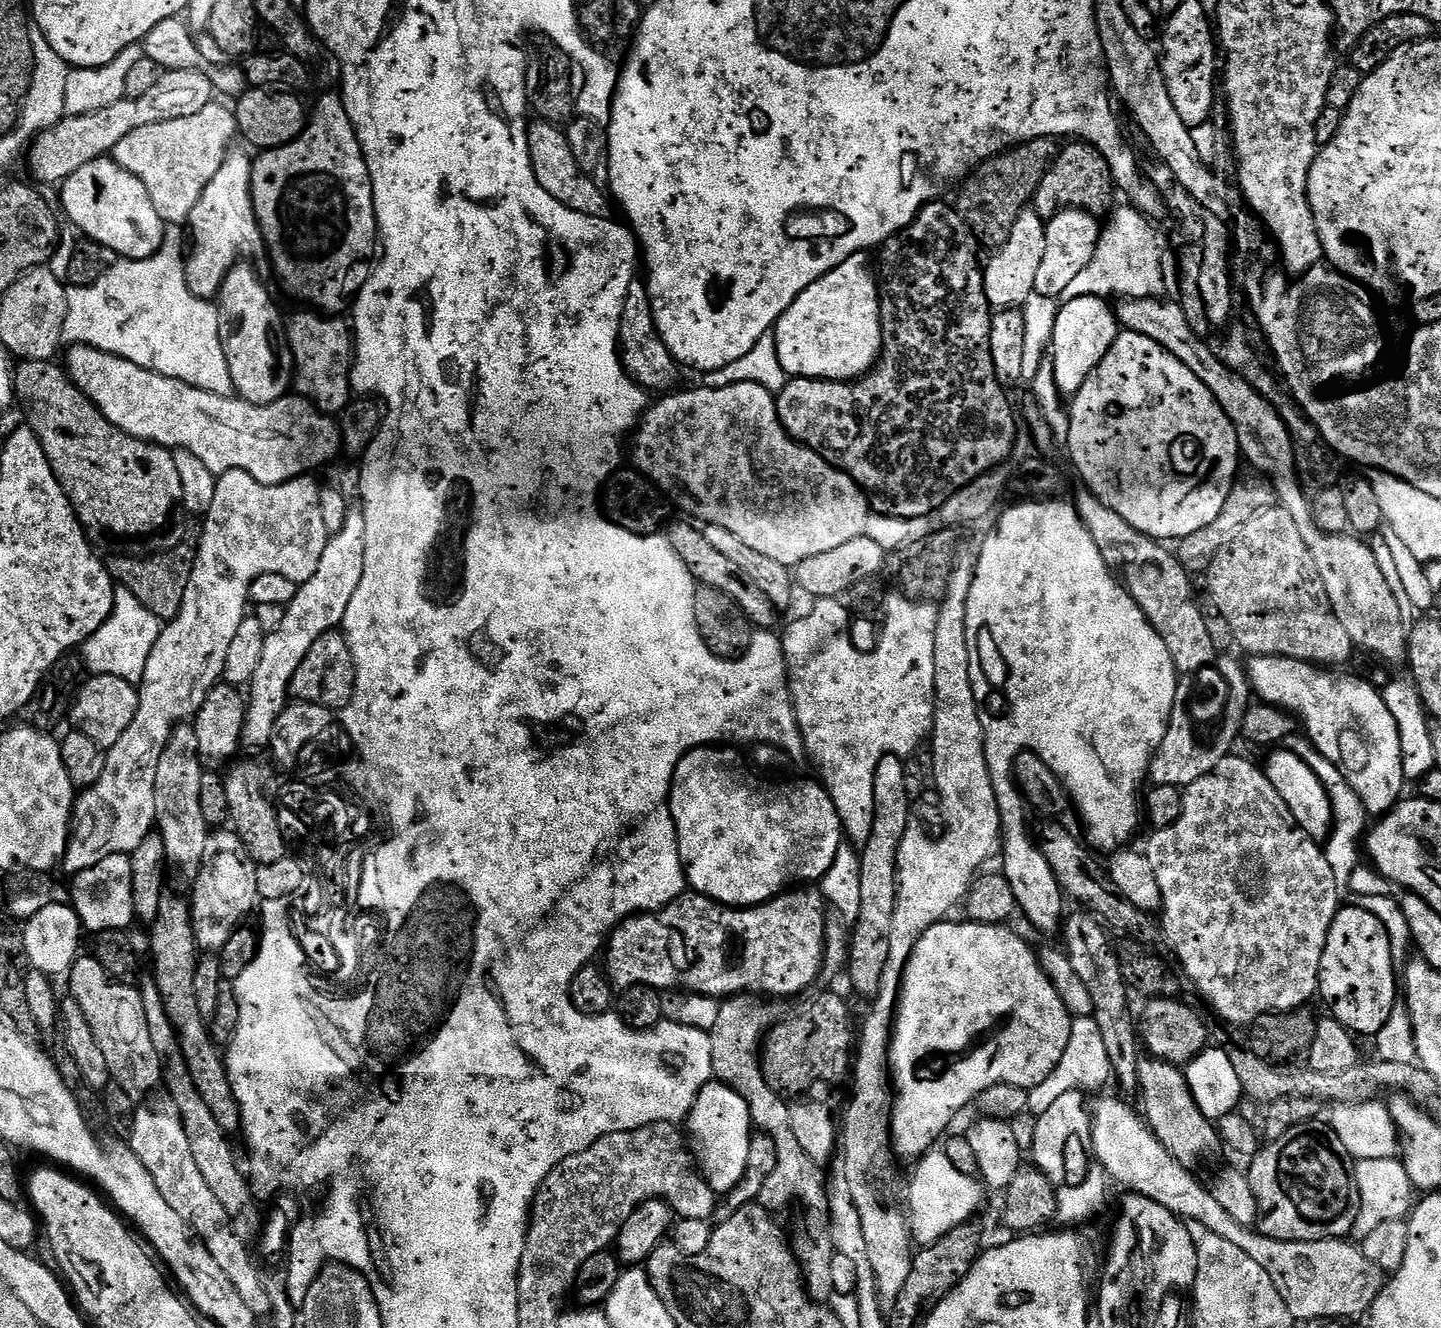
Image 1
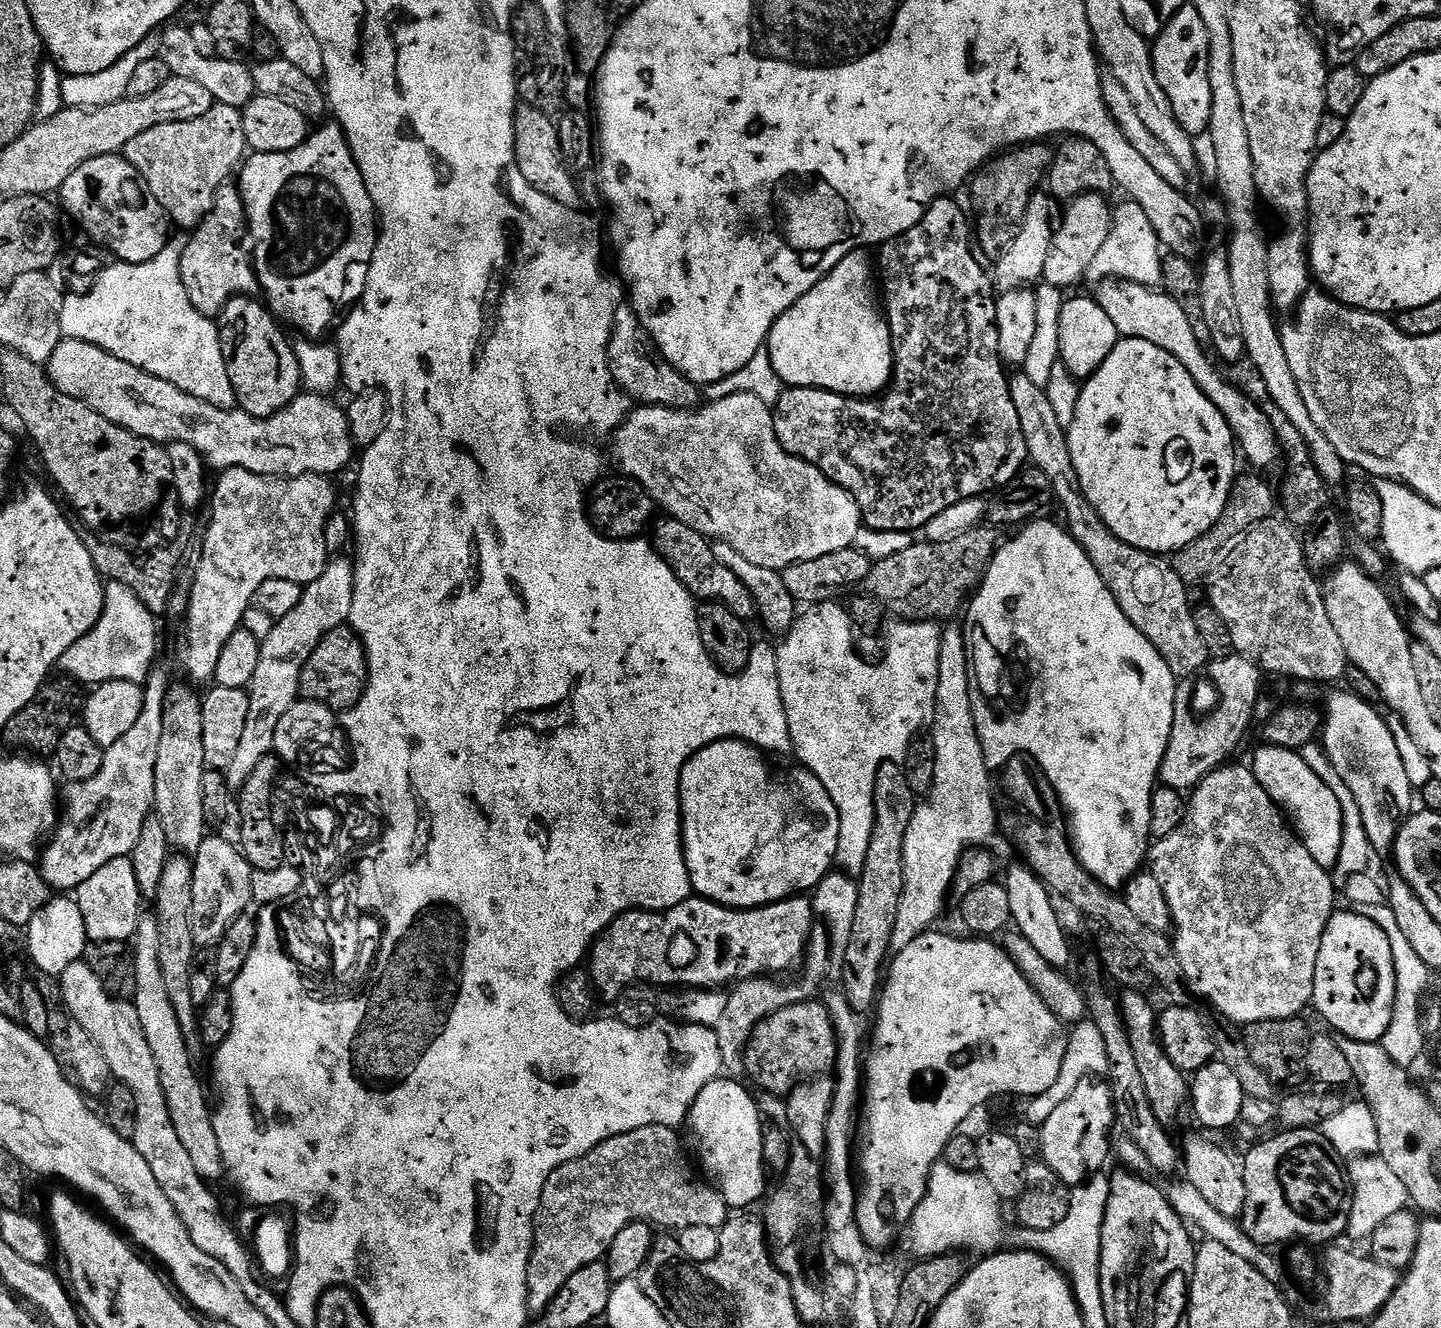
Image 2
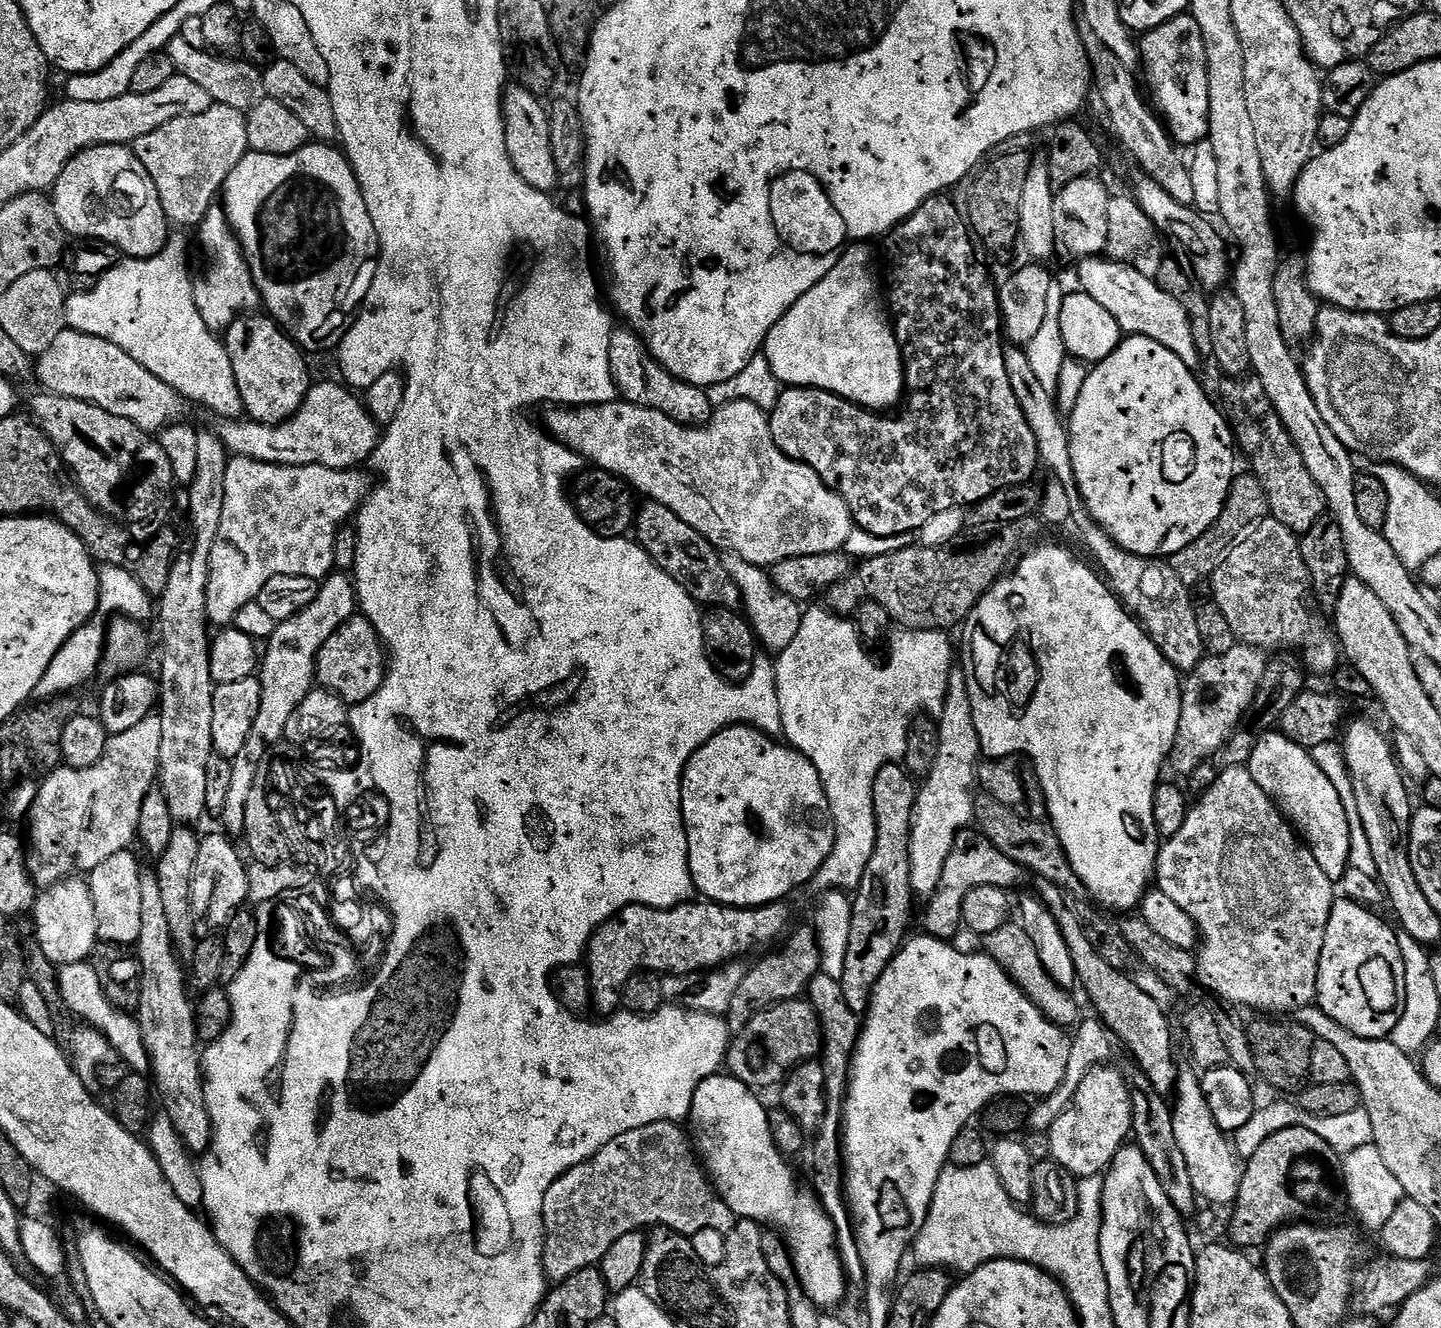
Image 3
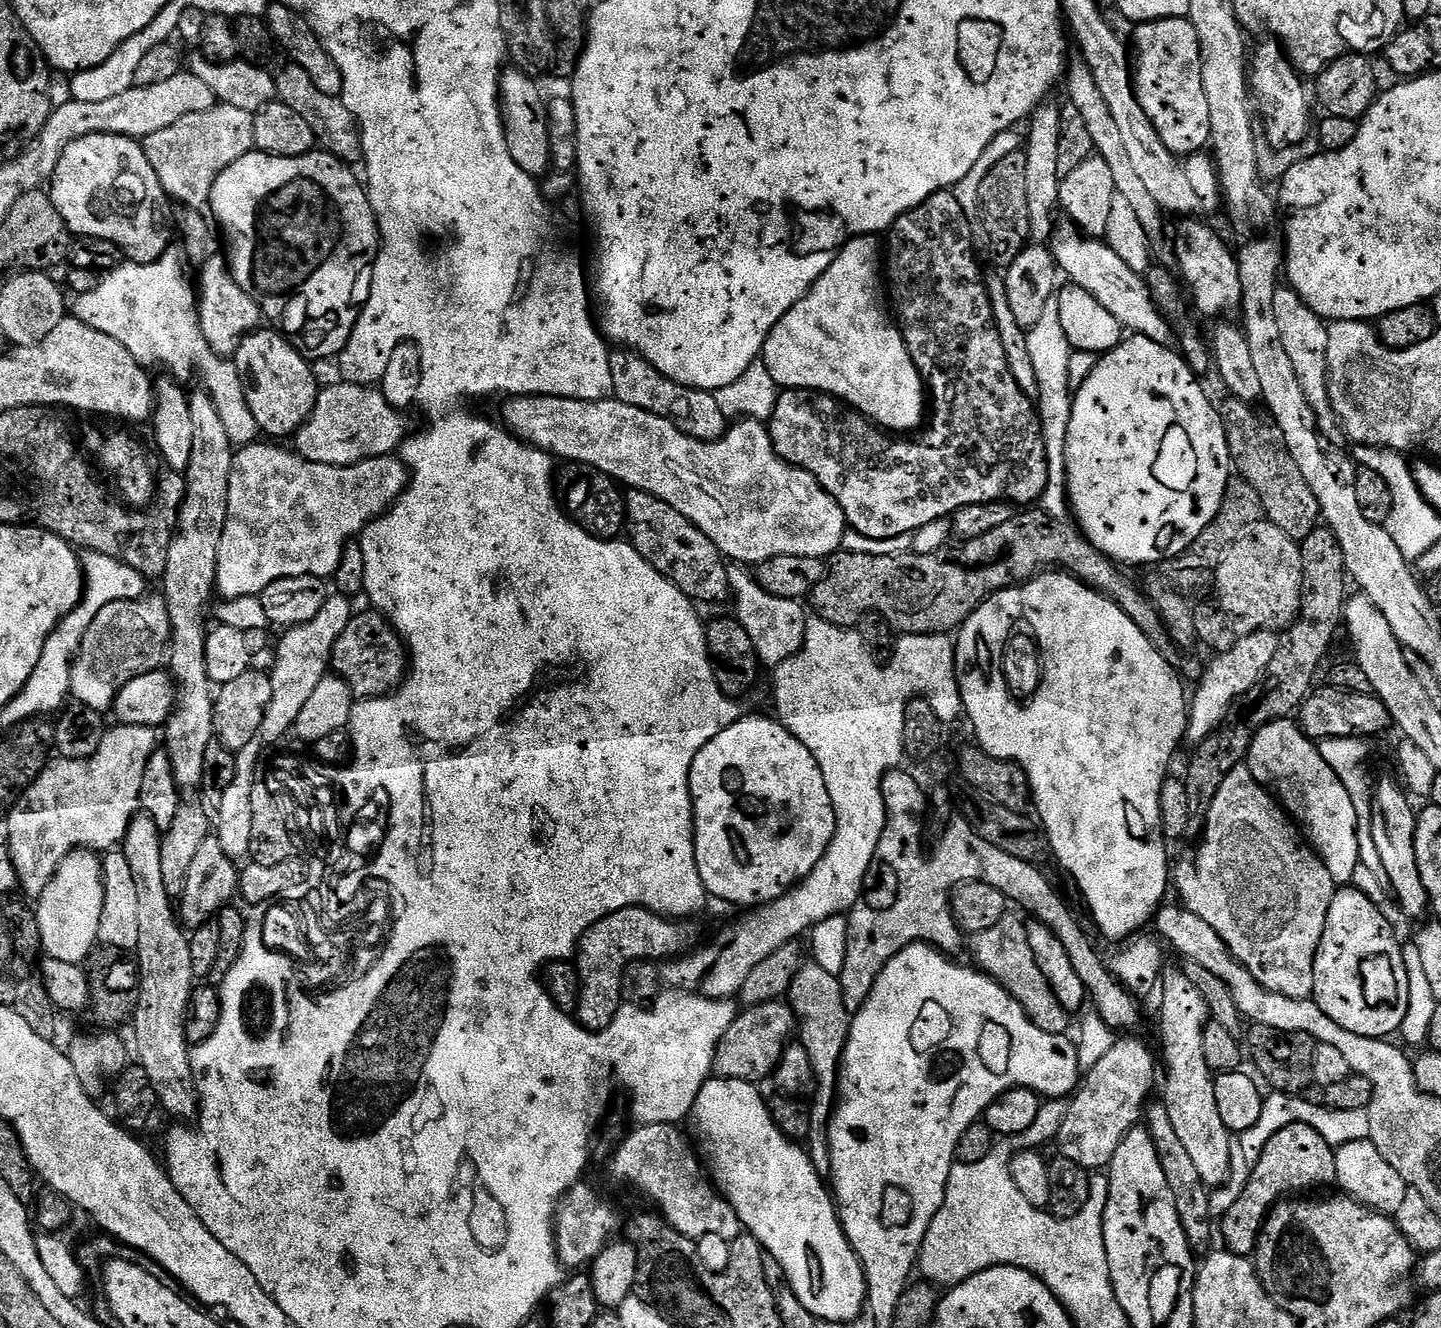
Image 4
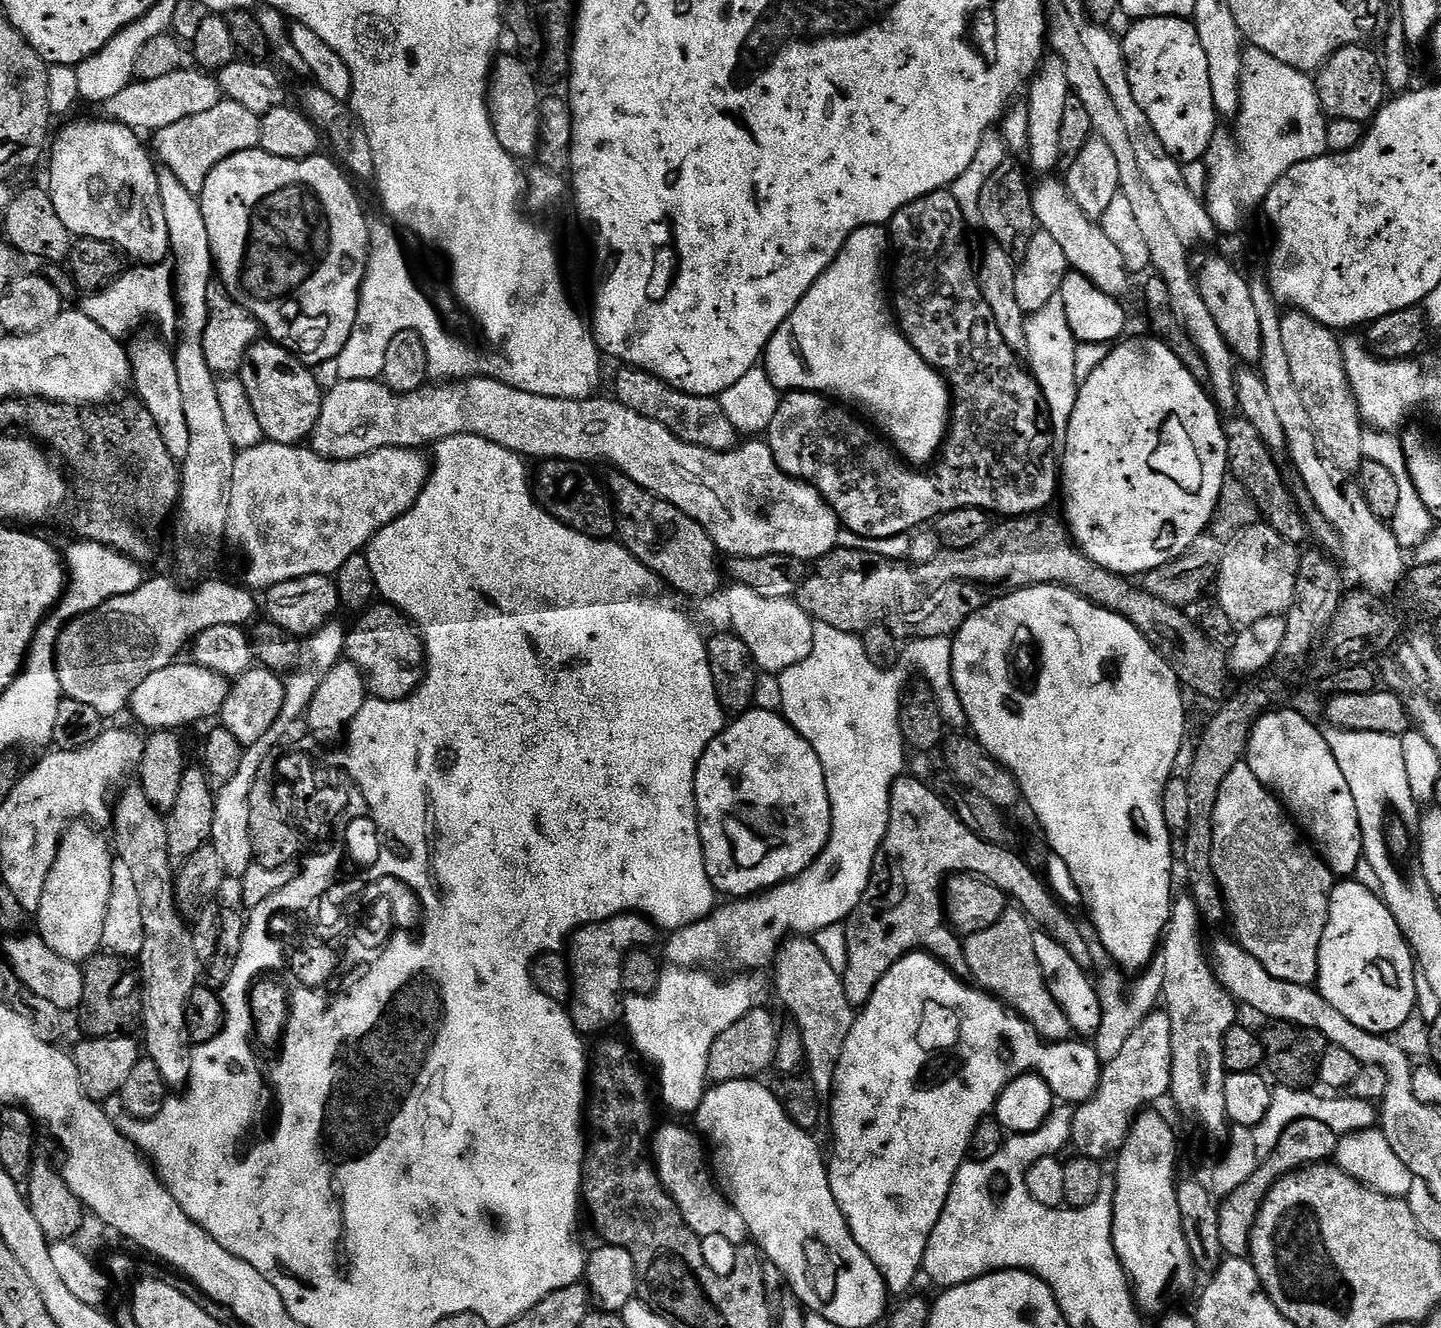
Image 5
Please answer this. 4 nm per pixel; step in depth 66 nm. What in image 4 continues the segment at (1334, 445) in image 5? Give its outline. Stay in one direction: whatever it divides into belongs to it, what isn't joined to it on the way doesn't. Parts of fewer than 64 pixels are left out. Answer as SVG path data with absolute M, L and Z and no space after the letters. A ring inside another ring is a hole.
M1278 286L1274 290L1274 319L1278 321L1278 331L1282 338L1282 346L1294 366L1294 374L1298 374L1298 382L1302 386L1302 394L1306 394L1306 402L1314 410L1320 431L1325 436L1335 437L1338 432L1338 416L1332 403L1332 390L1328 383L1328 324L1294 289Z

